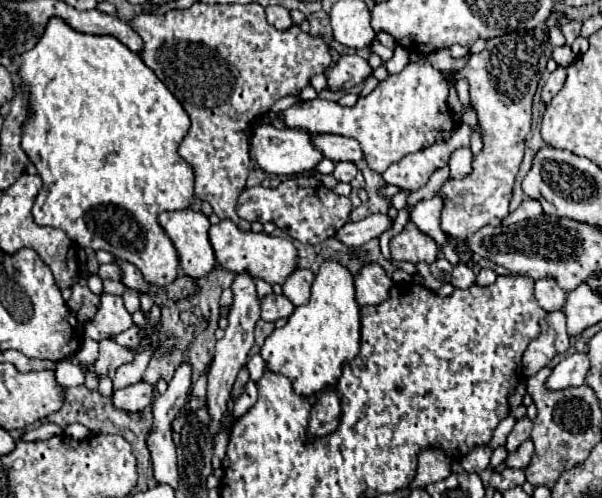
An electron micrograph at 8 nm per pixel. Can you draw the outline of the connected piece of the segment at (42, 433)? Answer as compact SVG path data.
M43 422L41 426L37 426L35 430L29 430L29 432L25 432L19 440L23 440L23 442L37 442L37 440L49 440L49 438L53 438L53 436L59 436L59 434L63 434L65 432L65 428L61 428L61 426L57 426L57 424L51 424L51 422Z

